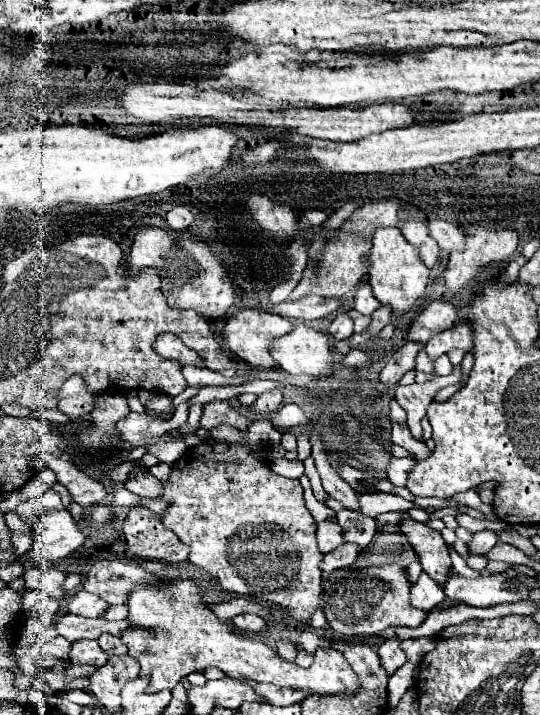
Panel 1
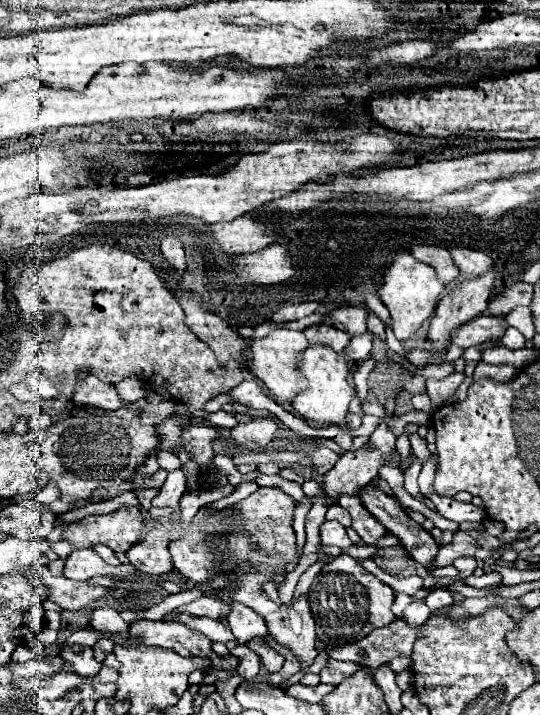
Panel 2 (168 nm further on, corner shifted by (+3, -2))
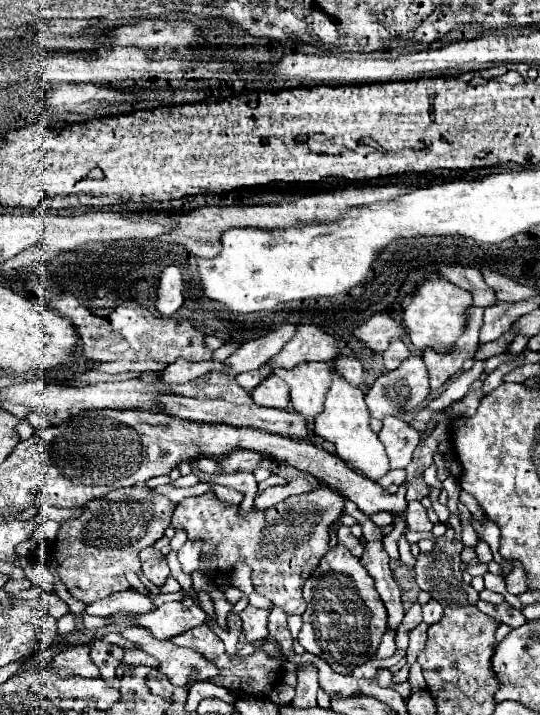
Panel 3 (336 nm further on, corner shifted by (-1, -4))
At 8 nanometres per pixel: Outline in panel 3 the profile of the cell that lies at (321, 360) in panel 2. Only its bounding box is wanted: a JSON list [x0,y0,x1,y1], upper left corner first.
[315,369,389,481]

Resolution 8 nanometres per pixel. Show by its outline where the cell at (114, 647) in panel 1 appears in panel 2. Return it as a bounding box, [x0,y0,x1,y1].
[93,639,115,663]

